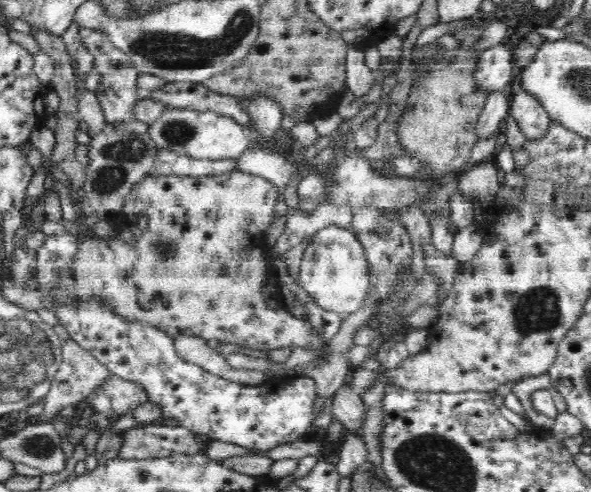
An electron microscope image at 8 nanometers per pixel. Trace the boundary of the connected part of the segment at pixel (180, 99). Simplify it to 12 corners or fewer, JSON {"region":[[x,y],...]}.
{"region":[[172,82],[139,97],[173,109],[211,110],[249,128],[245,103],[205,85]]}

